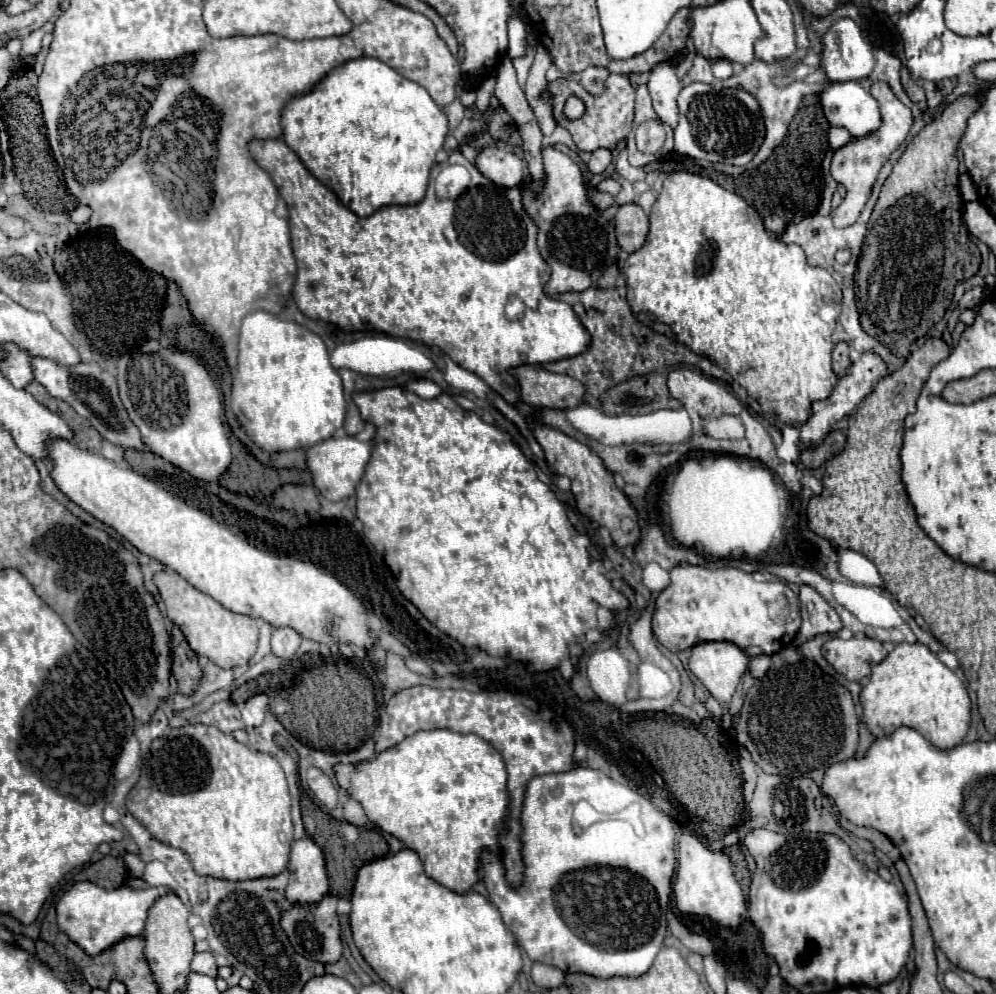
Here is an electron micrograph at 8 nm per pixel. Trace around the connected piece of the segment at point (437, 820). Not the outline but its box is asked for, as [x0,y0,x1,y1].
[336,729,510,893]

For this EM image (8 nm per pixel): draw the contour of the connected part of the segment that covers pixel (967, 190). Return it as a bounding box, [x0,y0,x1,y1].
[960,175,978,201]

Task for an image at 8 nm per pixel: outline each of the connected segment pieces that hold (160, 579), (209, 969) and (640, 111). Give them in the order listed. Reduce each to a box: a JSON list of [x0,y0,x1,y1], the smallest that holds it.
[[154,567,260,669],[192,953,218,977],[636,85,656,125]]

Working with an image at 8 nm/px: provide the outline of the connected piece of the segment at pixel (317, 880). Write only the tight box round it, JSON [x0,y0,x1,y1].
[286,837,328,905]

